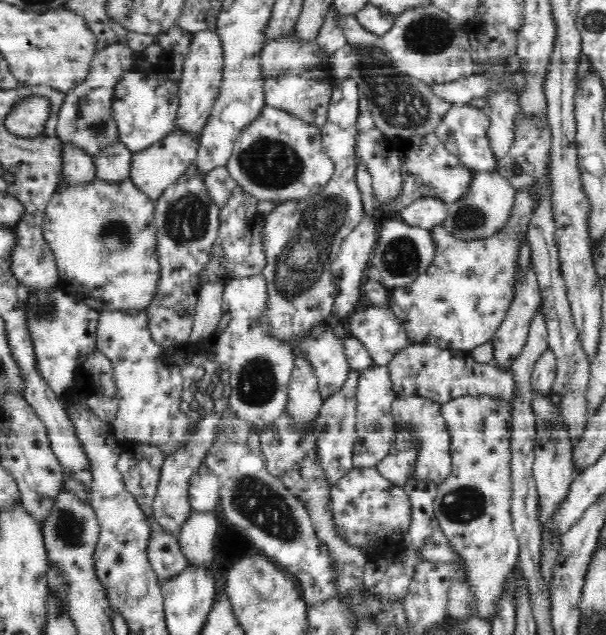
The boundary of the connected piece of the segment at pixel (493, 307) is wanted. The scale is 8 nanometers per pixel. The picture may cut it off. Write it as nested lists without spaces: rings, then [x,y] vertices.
[[[533,190],[517,192],[508,226],[488,238],[462,240],[451,235],[442,225],[431,230],[435,250],[433,264],[407,287],[393,289],[389,300],[389,306],[398,321],[402,322],[410,343],[438,346],[448,350],[472,350],[495,337],[515,297],[519,253],[522,250],[522,242],[528,238],[529,226],[539,206],[540,196],[541,194],[535,194]]]

